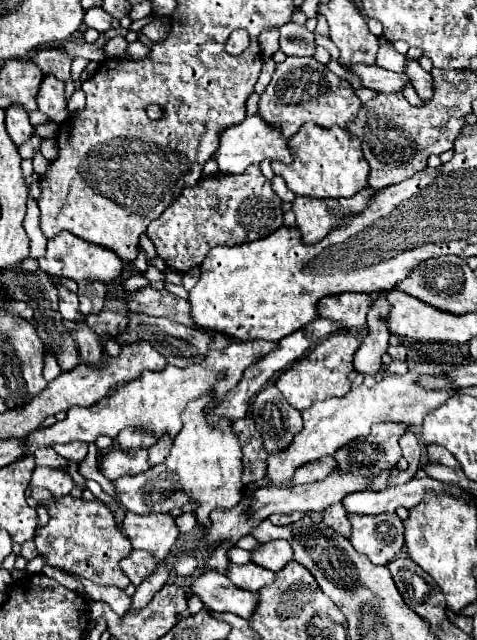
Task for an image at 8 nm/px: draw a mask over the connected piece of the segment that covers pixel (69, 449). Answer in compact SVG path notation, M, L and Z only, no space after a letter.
M67 442L67 444L59 444L59 446L53 446L53 450L67 458L67 460L73 460L73 462L81 462L87 454L87 444L85 442Z

